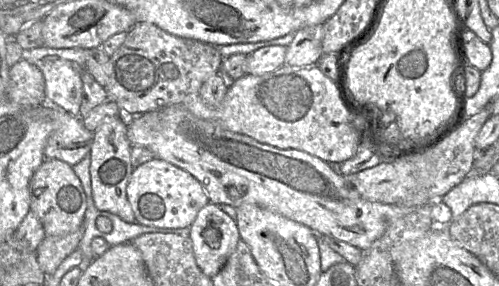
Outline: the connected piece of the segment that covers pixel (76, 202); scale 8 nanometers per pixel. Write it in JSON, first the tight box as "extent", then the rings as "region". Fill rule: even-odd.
{"extent":[29,159,87,236],"region":[[[44,159],[29,182],[30,211],[41,222],[46,236],[66,235],[78,230],[84,221],[87,199],[72,166],[58,159]]]}

